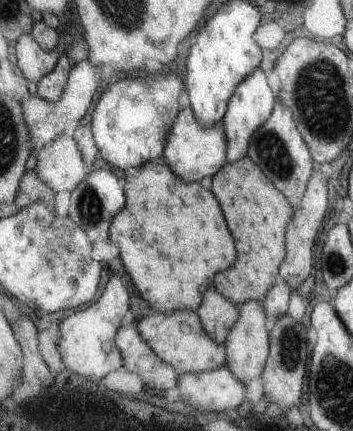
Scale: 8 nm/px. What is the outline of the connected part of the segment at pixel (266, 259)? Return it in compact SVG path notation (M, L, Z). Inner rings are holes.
M246 155L231 163L224 163L217 174L212 175L211 191L219 195L219 205L226 219L227 228L234 239L237 258L227 270L215 275L213 288L231 303L243 303L253 299L262 302L267 291L277 282L278 268L285 261L285 231L290 223L291 205L267 179L266 174Z

